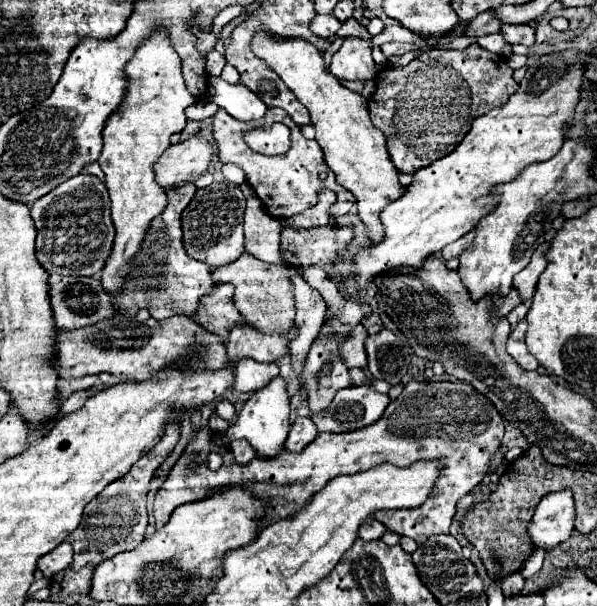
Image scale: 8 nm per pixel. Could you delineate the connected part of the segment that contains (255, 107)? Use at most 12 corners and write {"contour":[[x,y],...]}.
{"contour":[[213,76],[207,98],[233,118],[261,120],[265,102],[247,86]]}

